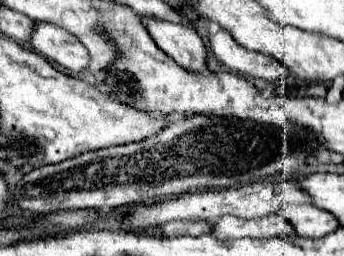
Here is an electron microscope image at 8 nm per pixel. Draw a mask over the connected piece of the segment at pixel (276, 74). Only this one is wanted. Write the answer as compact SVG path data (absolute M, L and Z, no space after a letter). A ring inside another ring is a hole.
M218 30L216 34L212 34L210 46L216 58L240 76L252 76L266 82L282 80L288 76L288 68L284 68L284 64L272 60L272 56L242 48L226 30Z

